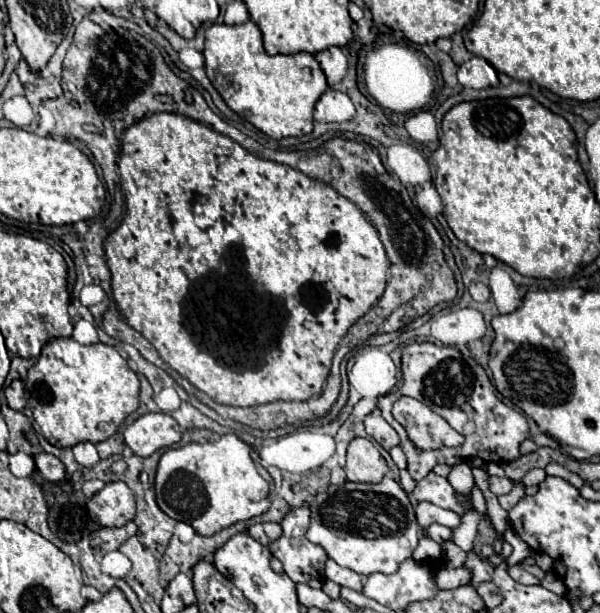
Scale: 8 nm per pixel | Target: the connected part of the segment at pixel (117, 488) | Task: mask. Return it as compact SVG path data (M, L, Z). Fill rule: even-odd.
M107 482L86 504L95 522L107 528L125 526L135 516L135 496L125 482Z

